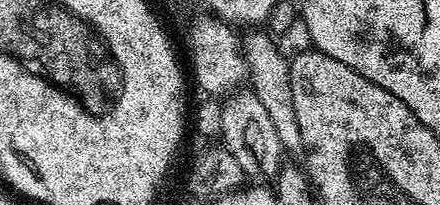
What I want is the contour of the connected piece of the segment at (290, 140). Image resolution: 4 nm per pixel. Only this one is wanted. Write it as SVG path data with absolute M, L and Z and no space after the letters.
M254 28L249 31L247 38L241 39L242 55L246 58L248 80L252 86L252 93L258 97L260 104L268 111L272 125L276 127L276 136L280 136L280 144L291 159L302 160L306 157L304 140L300 136L300 123L296 121L296 104L292 104L292 80L290 79L290 63L287 55L279 49L279 43L269 33Z

